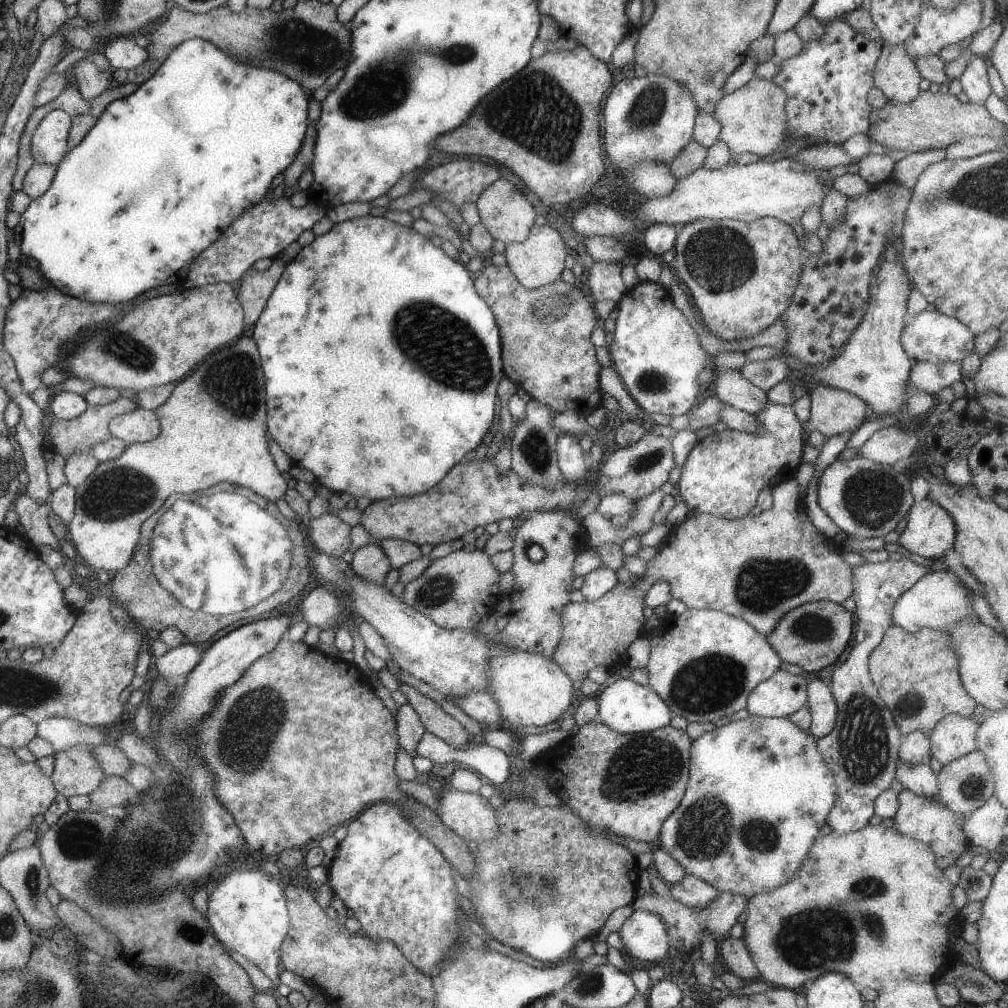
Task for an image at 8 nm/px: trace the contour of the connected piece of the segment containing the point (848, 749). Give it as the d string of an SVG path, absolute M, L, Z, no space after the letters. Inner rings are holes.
M902 557L900 560L888 559L878 563L866 561L854 567L852 597L856 604L854 614L857 616L858 623L858 626L854 628L854 640L856 642L852 644L848 659L840 664L832 674L831 687L838 705L837 726L829 735L817 739L817 744L824 754L830 769L835 773L839 785L836 806L829 814L829 825L833 832L849 833L865 827L869 823L868 820L875 813L874 800L884 790L891 787L895 779L899 748L904 739L904 734L902 734L897 721L894 720L893 711L880 695L880 689L874 684L872 674L869 672L869 659L873 654L873 650L880 646L886 631L894 625L893 610L897 600L900 600L906 591L909 591L918 580L928 574L930 568L927 565L930 566L928 561L917 564L906 557Z

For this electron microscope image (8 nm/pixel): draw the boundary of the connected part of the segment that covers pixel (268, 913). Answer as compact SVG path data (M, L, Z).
M245 867L226 874L208 899L206 913L210 928L229 952L238 952L260 968L276 989L280 982L281 946L289 929L286 895L280 884L264 870Z

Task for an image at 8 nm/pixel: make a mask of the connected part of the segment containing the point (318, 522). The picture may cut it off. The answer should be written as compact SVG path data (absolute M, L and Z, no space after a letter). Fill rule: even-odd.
M333 512L310 518L309 534L318 550L334 558L352 548L352 527Z

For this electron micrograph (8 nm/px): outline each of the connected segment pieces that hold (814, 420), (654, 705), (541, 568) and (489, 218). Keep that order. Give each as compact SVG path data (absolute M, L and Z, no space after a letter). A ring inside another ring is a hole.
M818 384L809 392L812 404L806 430L818 430L827 439L857 431L866 420L866 402L852 392Z
M622 678L610 684L596 697L598 714L596 721L609 725L614 732L622 734L656 731L670 724L670 707L665 699L649 685L638 684L629 678Z
M565 510L533 512L520 524L511 548L514 554L511 570L515 578L510 595L512 610L507 613L508 624L491 639L497 637L514 650L536 652L552 659L564 631L562 610L571 602L568 586L575 579L574 560L580 542L574 536L578 532L582 532L580 522Z
M502 178L497 180L492 186L486 188L480 199L476 202L482 224L493 235L496 242L524 242L530 234L530 229L534 226L536 210L529 202L528 198L516 189L516 186Z

